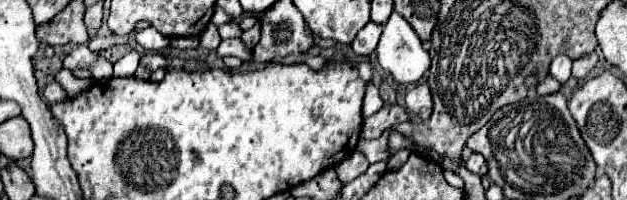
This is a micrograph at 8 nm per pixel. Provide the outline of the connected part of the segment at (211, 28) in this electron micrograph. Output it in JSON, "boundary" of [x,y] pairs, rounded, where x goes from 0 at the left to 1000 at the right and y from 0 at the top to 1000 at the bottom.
{"boundary":[[[332,115],[329,155],[319,175],[319,225],[329,235],[329,245],[344,245],[351,215],[351,175],[344,155],[344,125],[341,115]]]}

